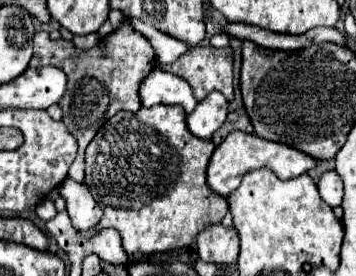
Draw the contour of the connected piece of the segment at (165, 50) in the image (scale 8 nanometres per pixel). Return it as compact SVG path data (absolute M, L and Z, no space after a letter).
M130 20L130 24L150 40L158 64L172 64L174 60L178 60L188 50L186 44L182 44L180 40L174 40L172 36L156 30L154 26L148 26L140 20Z

